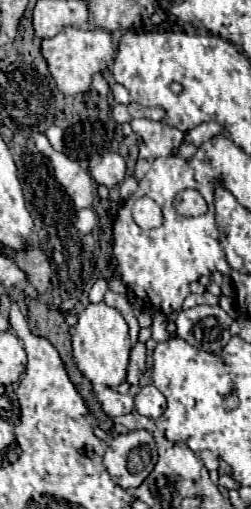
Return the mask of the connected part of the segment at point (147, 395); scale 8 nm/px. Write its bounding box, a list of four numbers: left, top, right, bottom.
[135,384,165,420]

